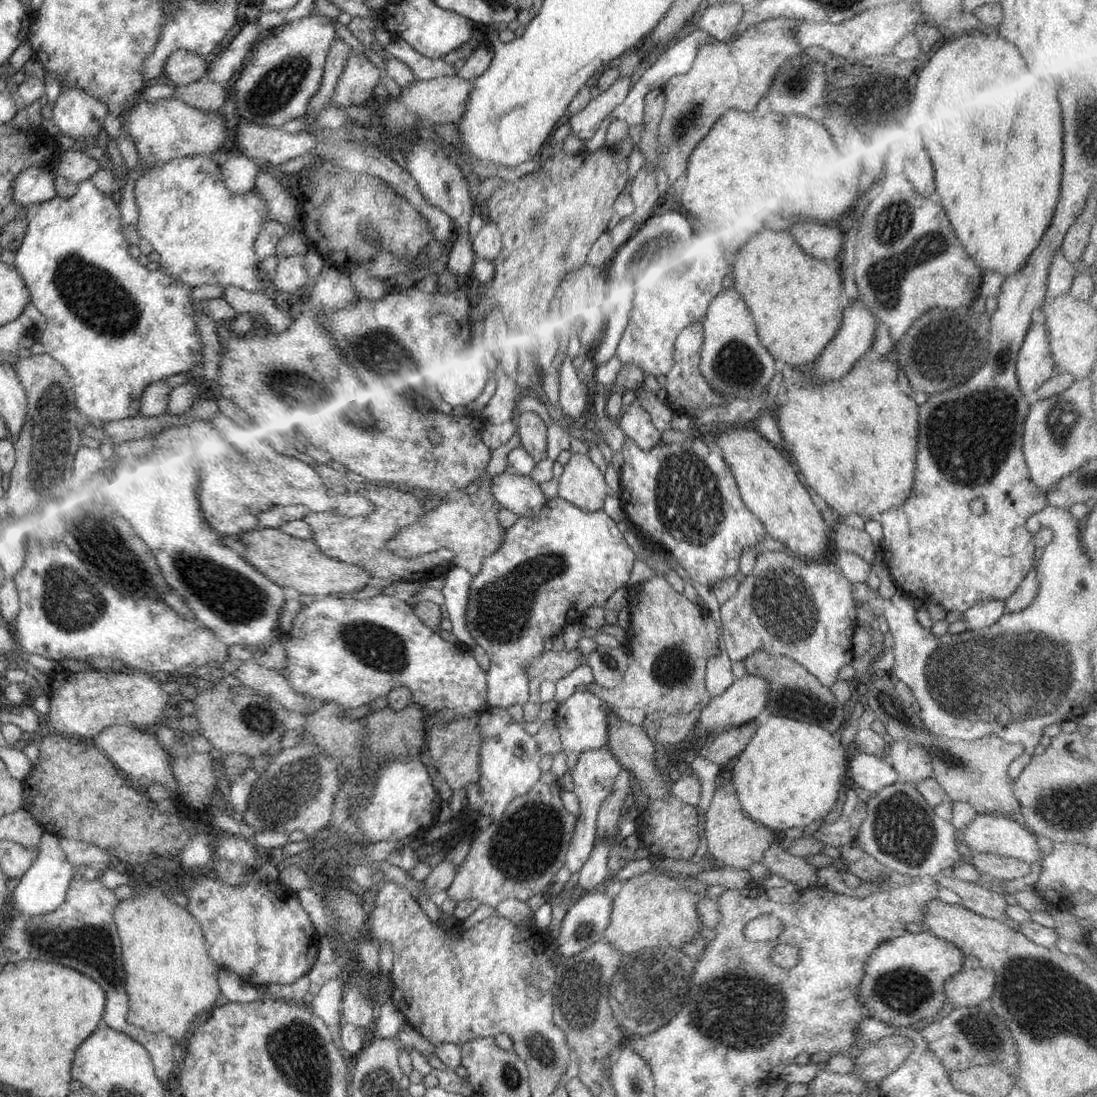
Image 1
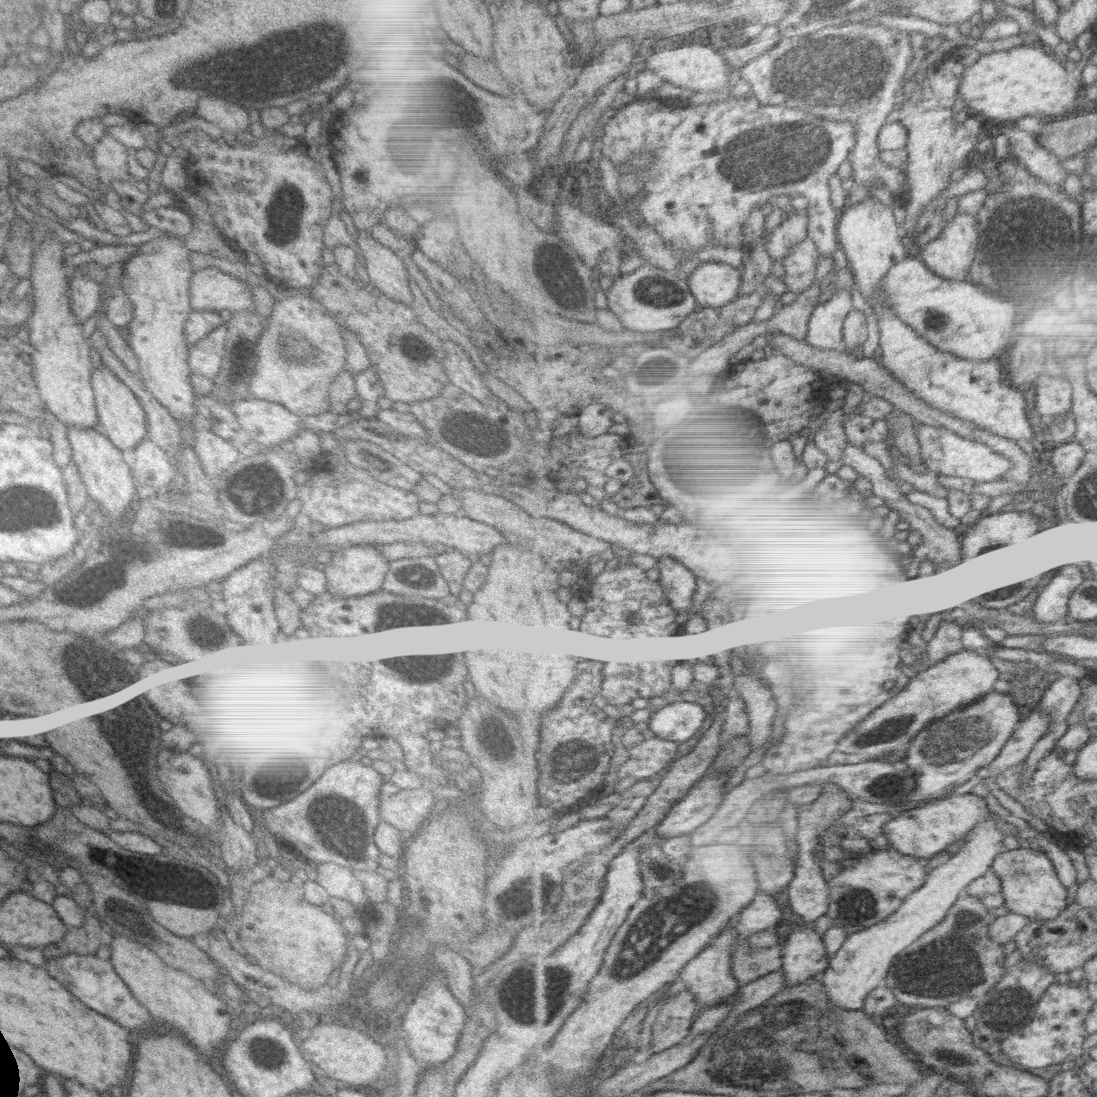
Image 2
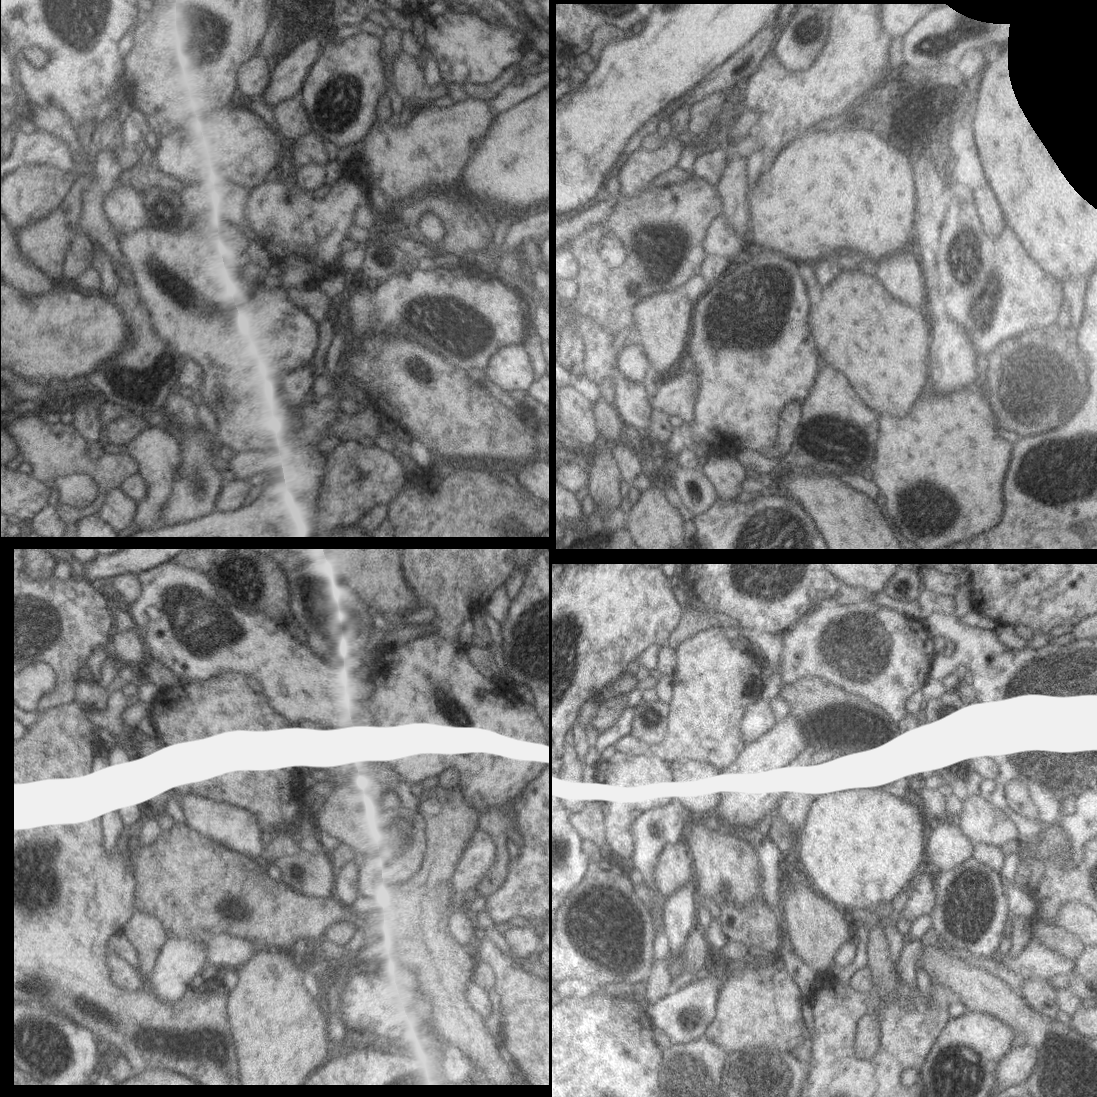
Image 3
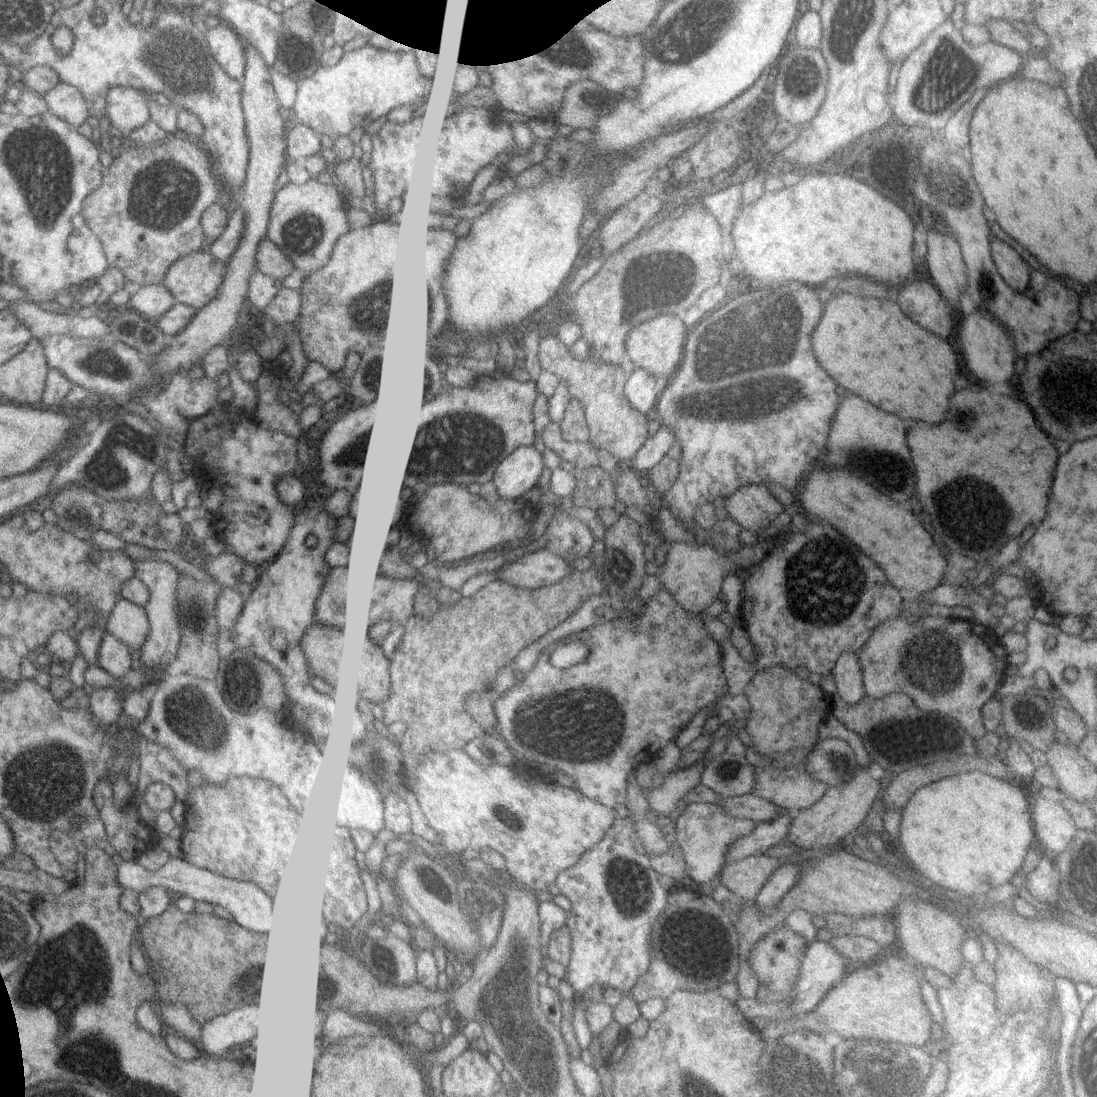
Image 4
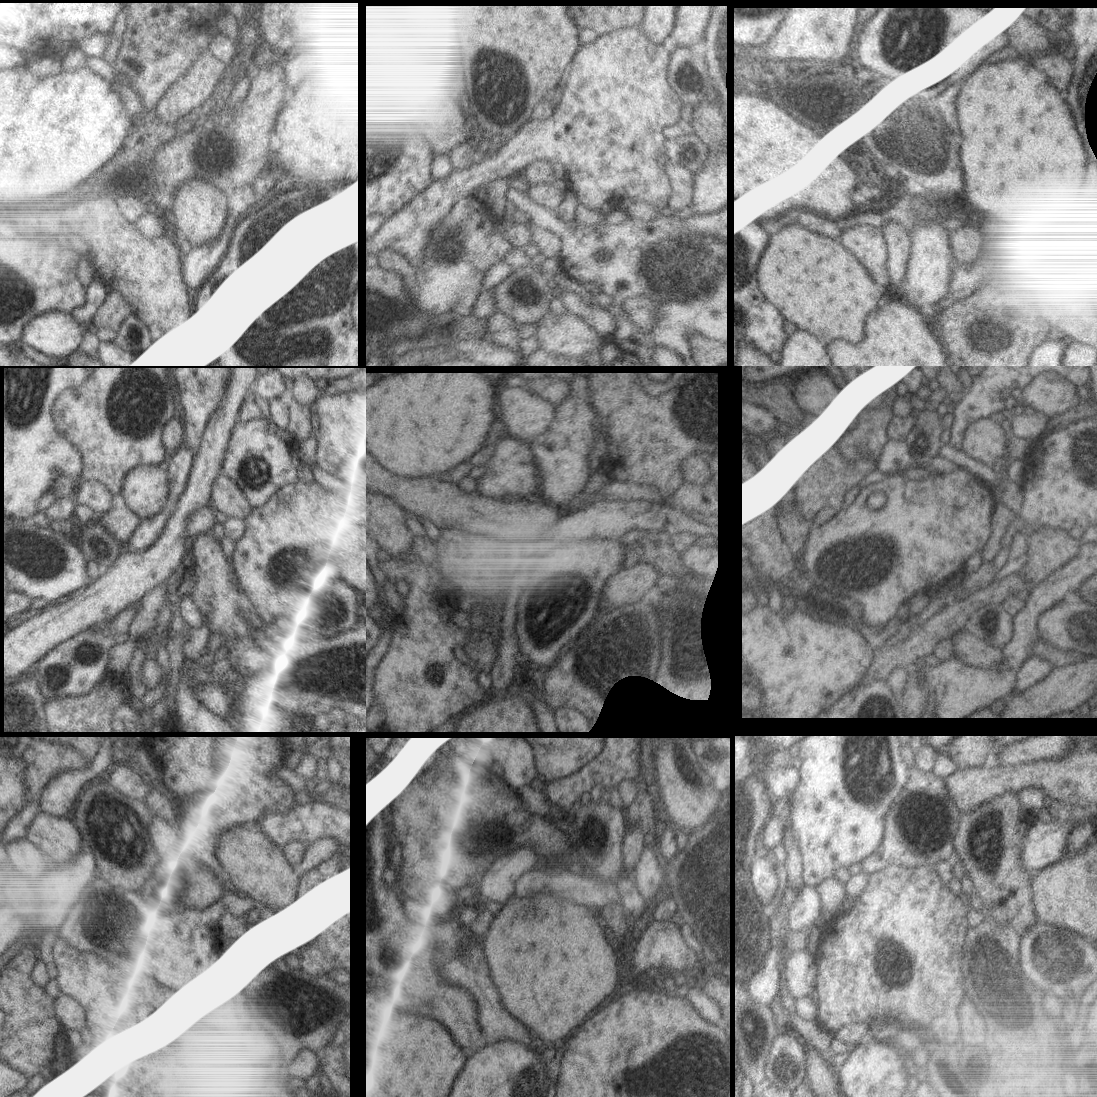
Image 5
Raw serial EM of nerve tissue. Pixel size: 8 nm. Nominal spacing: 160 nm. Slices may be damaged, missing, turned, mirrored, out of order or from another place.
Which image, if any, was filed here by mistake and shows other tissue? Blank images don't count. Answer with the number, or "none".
2

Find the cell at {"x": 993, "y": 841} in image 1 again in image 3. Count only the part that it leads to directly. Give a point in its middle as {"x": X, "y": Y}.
{"x": 1092, "y": 929}

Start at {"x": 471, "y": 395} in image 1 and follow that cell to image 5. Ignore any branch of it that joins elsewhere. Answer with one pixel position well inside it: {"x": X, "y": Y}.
{"x": 58, "y": 335}

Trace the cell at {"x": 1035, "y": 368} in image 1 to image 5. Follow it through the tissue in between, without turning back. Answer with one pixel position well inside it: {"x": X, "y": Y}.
{"x": 658, "y": 22}

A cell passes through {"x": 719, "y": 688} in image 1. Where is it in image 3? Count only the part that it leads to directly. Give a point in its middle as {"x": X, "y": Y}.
{"x": 758, "y": 720}

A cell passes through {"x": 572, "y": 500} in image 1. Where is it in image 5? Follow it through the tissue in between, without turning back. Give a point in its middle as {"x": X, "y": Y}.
{"x": 984, "y": 442}

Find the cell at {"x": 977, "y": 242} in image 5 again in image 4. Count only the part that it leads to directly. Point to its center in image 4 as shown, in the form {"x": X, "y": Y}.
{"x": 1014, "y": 269}

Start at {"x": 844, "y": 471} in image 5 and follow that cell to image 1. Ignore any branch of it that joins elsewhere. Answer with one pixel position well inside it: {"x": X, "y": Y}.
{"x": 353, "y": 539}

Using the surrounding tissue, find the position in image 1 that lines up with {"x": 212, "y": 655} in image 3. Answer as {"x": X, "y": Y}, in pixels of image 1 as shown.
{"x": 90, "y": 622}

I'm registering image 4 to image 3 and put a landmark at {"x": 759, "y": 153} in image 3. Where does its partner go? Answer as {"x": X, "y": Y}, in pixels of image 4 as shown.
{"x": 761, "y": 192}

